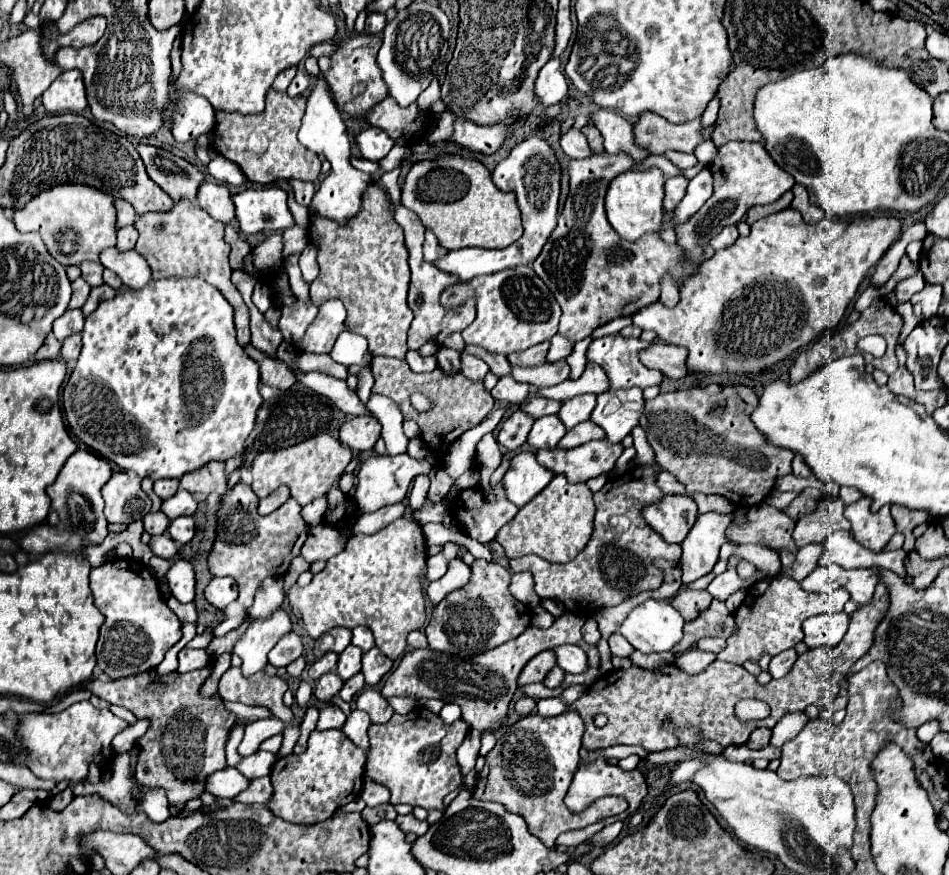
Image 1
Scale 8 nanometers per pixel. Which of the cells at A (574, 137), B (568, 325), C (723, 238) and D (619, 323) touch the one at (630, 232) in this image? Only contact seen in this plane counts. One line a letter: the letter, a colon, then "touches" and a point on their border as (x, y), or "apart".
A: apart
B: touches (608, 220)
C: apart
D: apart

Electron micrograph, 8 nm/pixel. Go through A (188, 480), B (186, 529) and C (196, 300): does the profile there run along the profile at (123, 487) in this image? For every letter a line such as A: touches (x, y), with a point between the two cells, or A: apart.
A: apart
B: apart
C: touches (130, 472)

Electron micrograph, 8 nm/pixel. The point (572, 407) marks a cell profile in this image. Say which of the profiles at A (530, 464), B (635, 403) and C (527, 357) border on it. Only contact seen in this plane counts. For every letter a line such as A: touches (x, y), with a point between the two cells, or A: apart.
A: apart
B: touches (593, 407)
C: apart

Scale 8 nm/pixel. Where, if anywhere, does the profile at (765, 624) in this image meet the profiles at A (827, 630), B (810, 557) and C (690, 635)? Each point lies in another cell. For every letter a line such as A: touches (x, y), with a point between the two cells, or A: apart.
A: touches (815, 615)
B: touches (791, 576)
C: touches (734, 626)

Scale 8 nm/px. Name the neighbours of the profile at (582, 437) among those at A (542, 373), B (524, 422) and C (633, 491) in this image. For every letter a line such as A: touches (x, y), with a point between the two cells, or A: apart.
A: apart
B: apart
C: apart

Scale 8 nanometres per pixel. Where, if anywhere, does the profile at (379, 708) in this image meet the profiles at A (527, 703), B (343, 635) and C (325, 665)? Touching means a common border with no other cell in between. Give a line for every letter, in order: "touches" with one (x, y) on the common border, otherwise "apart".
A: apart
B: apart
C: apart

